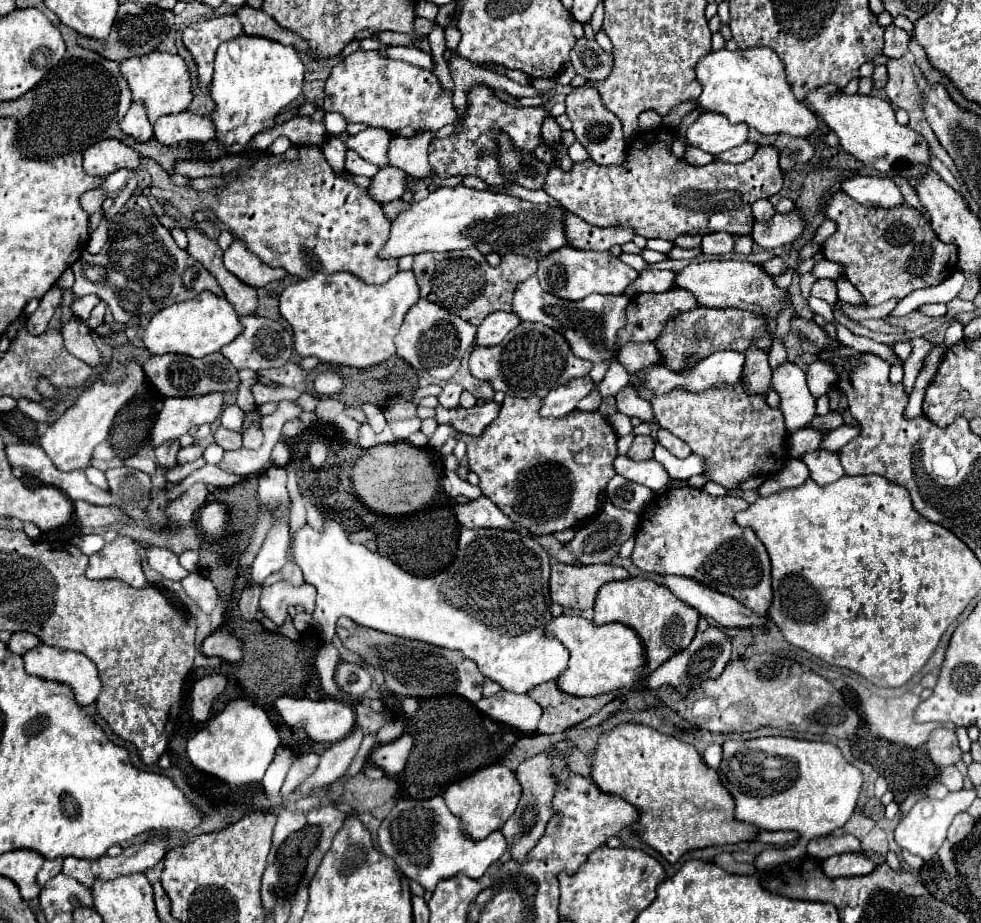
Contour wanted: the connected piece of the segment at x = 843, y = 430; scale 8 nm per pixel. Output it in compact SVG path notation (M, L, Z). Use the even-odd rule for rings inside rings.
M841 426L828 432L819 449L828 451L839 451L843 446L850 442L853 438L857 437L861 429L857 427Z

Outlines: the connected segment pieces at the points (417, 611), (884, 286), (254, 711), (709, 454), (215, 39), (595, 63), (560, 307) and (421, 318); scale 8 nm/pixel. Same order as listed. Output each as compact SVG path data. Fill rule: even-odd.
M326 518L324 532L318 532L308 524L296 532L292 554L298 568L304 572L304 580L318 590L313 624L328 642L336 634L336 620L348 616L356 624L378 632L458 650L476 662L486 678L516 694L526 694L528 688L558 678L560 670L566 670L568 666L568 650L558 640L544 636L544 628L552 618L550 604L544 604L550 602L550 554L534 538L494 528L468 530L460 524L456 556L450 566L434 576L414 576L392 560L370 552L366 546L350 542L342 526Z
M838 190L826 204L824 216L836 222L836 232L822 244L822 256L842 266L844 276L862 294L868 306L884 300L902 300L918 288L944 282L956 270L956 246L936 238L924 214L910 206L892 210L862 206Z
M234 700L218 716L208 720L194 738L188 740L188 758L200 772L212 774L228 782L232 790L238 790L242 786L262 782L262 776L272 764L278 746L278 732L266 712L248 700Z
M742 382L726 386L724 390L706 390L692 394L686 390L674 390L670 394L652 400L652 408L660 428L670 430L688 446L692 452L708 460L704 476L730 490L738 490L738 484L756 472L764 478L780 472L788 460L786 450L786 428L778 408L766 404L766 396L754 398L744 392Z
M220 16L220 18L212 18L212 20L202 20L190 26L190 30L182 30L182 44L186 46L186 50L192 54L196 66L198 66L198 86L202 90L208 90L210 82L212 82L212 74L214 74L214 54L218 50L218 46L226 40L232 40L236 36L242 36L244 28L240 24L240 20L236 16Z
M600 28L598 34L596 34L596 40L586 40L586 38L580 38L572 50L572 66L576 70L576 74L584 76L590 86L596 86L594 82L604 82L604 78L608 78L608 74L612 72L612 66L614 66L614 58L612 54L608 52L602 52L604 50L610 50L612 52L612 44L610 44L610 38L606 36L606 32Z
M532 276L518 286L512 308L520 320L542 322L542 324L554 328L556 332L564 334L566 342L572 344L572 352L578 358L594 362L594 366L590 370L590 378L594 380L594 384L598 384L604 378L604 374L608 372L610 362L614 360L614 356L618 352L616 342L618 342L618 332L624 328L624 322L626 322L628 302L630 302L630 298L624 294L618 294L618 296L592 294L584 300L568 302L568 300L556 298L556 296L548 294L546 290L542 290L538 284L538 278Z
M420 300L408 310L404 324L400 326L400 334L396 336L396 354L404 358L414 370L424 370L438 380L450 380L460 366L464 352L472 346L474 338L476 326L464 322L460 316L450 314L438 304Z

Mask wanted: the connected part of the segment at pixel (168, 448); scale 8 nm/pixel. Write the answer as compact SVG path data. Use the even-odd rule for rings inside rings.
M170 440L170 442L164 442L162 446L158 446L156 448L156 460L158 460L158 464L164 470L170 470L170 468L178 466L178 458L176 458L178 450L180 450L178 440Z

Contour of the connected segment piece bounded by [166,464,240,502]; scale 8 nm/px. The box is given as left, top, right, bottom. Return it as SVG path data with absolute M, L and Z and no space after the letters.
M202 466L198 470L194 470L190 476L186 476L176 488L172 490L166 490L166 500L172 502L176 496L180 496L184 490L188 490L192 484L196 482L204 482L204 484L212 484L212 486L222 486L222 488L228 488L228 486L234 486L234 484L240 484L238 476L236 474L230 474L218 466Z

